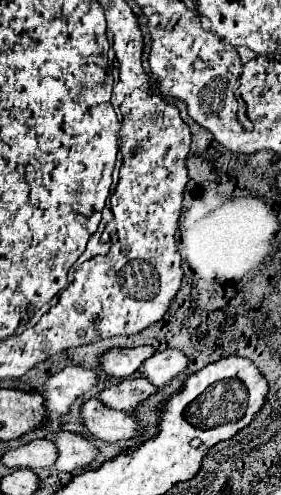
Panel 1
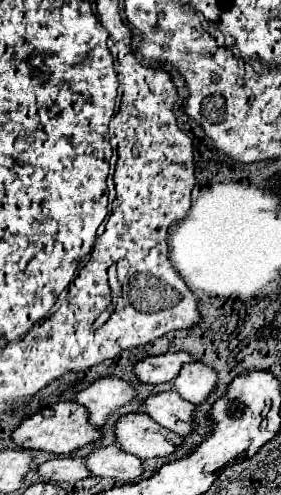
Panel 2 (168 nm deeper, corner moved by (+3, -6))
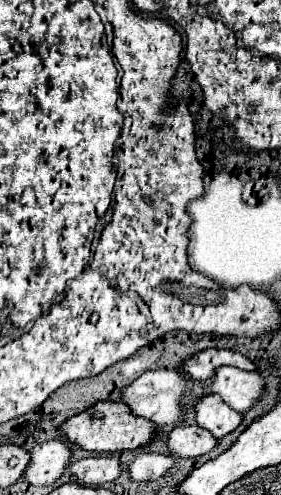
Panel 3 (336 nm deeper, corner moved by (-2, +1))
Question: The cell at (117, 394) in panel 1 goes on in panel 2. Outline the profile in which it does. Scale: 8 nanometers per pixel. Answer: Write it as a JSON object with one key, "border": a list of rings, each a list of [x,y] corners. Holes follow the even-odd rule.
{"border":[[[167,391],[167,393],[159,393],[153,395],[145,401],[147,413],[153,421],[157,421],[159,425],[179,433],[179,435],[191,435],[193,433],[193,413],[195,413],[195,405],[181,399],[181,395],[177,395],[175,391]]]}

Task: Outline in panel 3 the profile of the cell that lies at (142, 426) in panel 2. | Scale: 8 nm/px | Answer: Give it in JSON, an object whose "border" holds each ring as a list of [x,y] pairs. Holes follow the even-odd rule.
{"border":[[[192,424],[172,428],[172,432],[168,432],[166,444],[170,452],[180,458],[196,458],[210,452],[216,446],[216,438],[208,430]]]}

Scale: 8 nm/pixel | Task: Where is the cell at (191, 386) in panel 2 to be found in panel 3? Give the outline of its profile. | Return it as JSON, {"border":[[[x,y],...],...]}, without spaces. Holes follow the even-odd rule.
{"border":[[[218,366],[210,380],[212,394],[218,394],[230,408],[242,412],[262,394],[264,382],[258,374],[234,366]]]}

